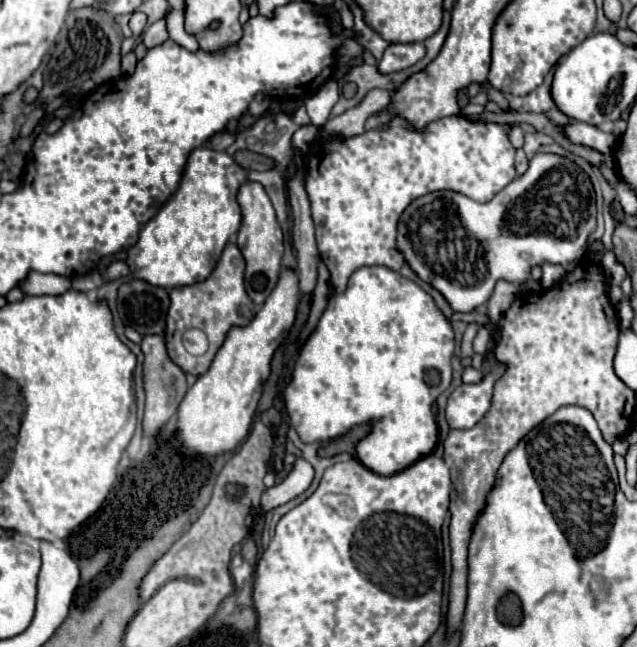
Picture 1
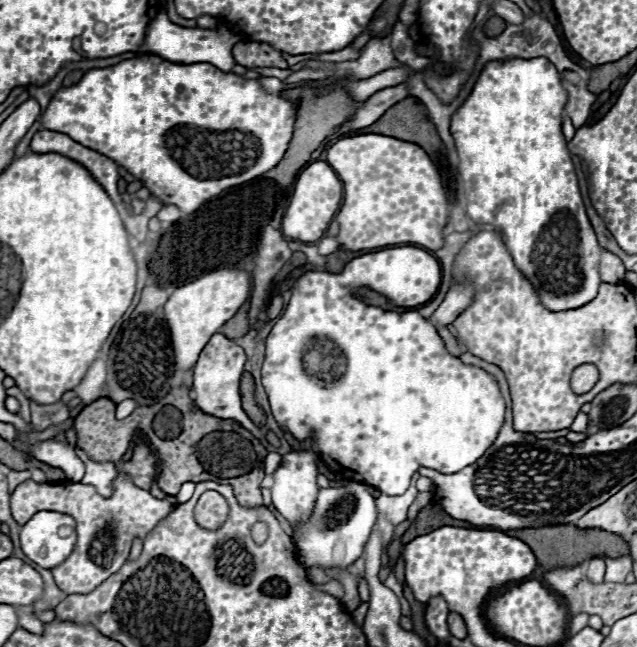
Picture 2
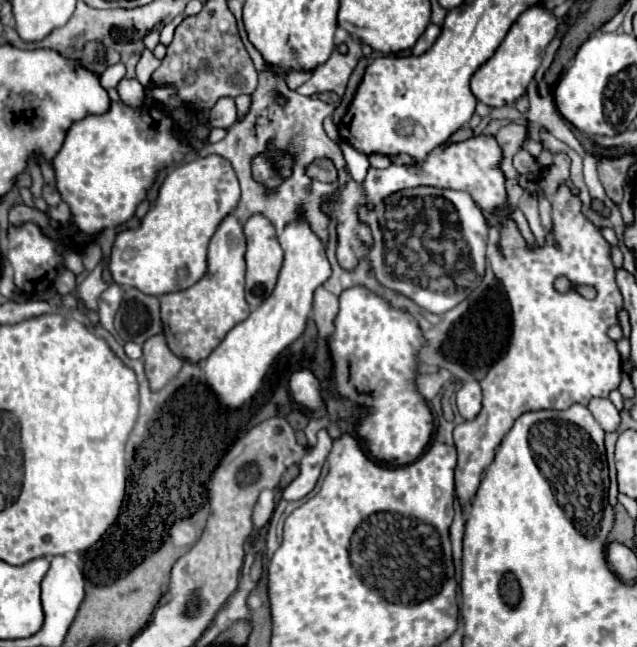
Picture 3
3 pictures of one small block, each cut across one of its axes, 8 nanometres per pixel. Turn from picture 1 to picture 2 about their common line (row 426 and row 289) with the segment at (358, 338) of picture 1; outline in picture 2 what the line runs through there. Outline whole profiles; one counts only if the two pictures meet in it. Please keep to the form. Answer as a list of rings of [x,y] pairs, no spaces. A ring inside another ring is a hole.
[[[400,246],[358,256],[340,274],[306,272],[294,284],[292,298],[266,340],[262,384],[276,422],[298,440],[314,440],[320,458],[330,470],[334,466],[334,472],[344,480],[366,482],[382,494],[398,496],[406,492],[420,466],[454,474],[484,456],[504,422],[504,400],[494,378],[482,368],[462,364],[452,356],[438,332],[420,314],[394,314],[368,306],[352,294],[360,286],[368,286],[386,296],[394,292],[394,298],[404,296],[404,304],[400,306],[418,306],[428,302],[438,290],[440,264],[420,248]],[[298,292],[304,292],[304,296],[298,298]],[[312,338],[332,340],[344,354],[346,370],[338,380],[324,382],[316,374],[306,372],[304,354],[314,342]]]

